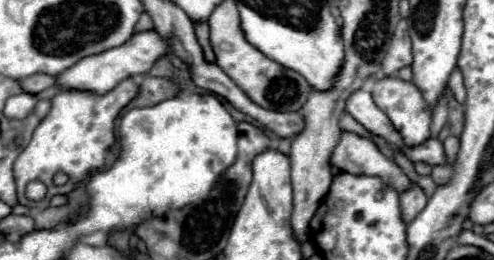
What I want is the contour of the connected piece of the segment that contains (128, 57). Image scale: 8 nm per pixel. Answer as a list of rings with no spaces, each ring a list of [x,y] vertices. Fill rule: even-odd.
[[[156,31],[134,33],[120,47],[112,47],[112,49],[106,49],[102,53],[82,57],[76,65],[72,65],[64,73],[56,75],[56,87],[60,87],[62,91],[74,89],[74,91],[92,91],[96,95],[104,95],[110,89],[114,89],[120,81],[134,77],[134,75],[140,75],[140,73],[148,73],[150,67],[154,65],[154,61],[166,53],[170,53],[170,47],[166,47],[166,43],[162,43],[162,39],[158,39]]]

